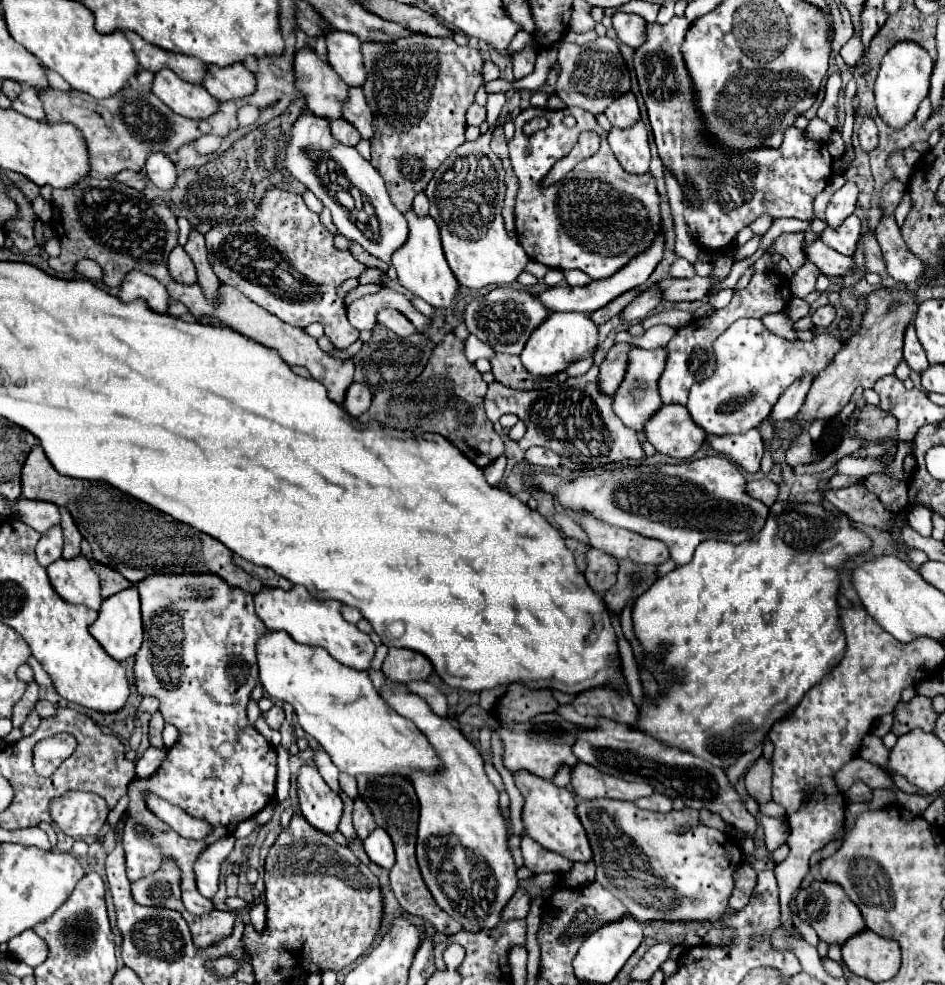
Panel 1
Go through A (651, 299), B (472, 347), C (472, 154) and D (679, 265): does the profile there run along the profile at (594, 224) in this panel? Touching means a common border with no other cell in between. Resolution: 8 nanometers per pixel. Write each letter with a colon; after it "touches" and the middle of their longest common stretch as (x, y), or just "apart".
A: apart
B: apart
C: touches (522, 247)
D: apart

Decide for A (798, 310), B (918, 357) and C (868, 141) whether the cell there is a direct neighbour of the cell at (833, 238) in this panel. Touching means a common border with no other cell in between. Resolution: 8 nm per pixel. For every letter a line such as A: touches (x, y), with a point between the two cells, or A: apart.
A: apart
B: apart
C: apart

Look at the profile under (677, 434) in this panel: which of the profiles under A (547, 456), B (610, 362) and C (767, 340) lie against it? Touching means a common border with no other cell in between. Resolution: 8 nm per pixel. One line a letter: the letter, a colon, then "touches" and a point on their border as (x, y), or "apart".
A: apart
B: apart
C: touches (693, 421)

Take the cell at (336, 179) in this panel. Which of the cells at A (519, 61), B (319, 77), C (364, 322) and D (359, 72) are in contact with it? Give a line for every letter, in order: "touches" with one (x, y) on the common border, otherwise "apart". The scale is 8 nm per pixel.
A: apart
B: touches (319, 116)
C: apart
D: apart

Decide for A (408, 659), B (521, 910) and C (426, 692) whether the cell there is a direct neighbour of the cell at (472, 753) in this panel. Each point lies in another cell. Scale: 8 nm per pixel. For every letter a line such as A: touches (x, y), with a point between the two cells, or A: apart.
A: touches (396, 682)
B: touches (507, 903)
C: touches (425, 702)

